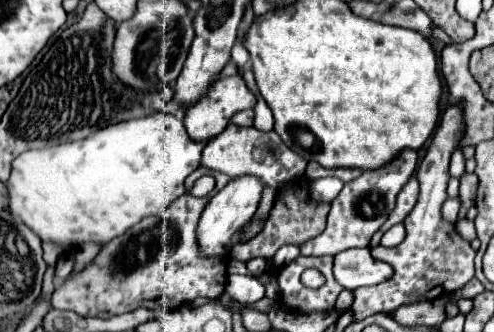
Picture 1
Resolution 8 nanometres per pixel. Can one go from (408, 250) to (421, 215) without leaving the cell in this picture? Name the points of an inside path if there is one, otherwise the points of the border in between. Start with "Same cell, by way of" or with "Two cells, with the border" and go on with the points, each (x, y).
Same cell, by way of (414, 232)

